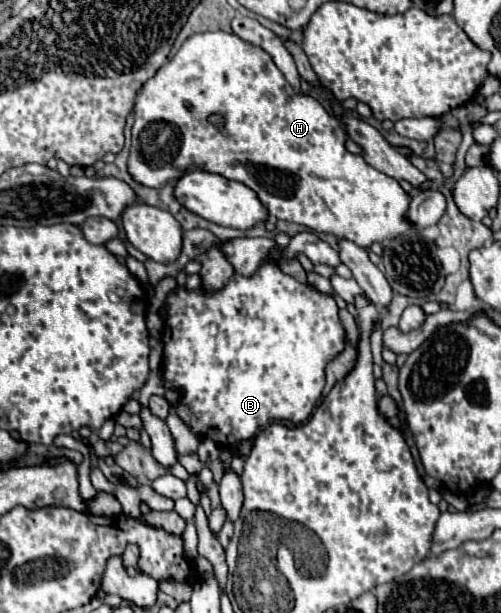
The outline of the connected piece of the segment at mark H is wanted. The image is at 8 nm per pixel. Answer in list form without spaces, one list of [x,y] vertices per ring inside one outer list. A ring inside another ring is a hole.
[[[205,31],[189,37],[175,57],[141,85],[133,117],[135,129],[127,165],[133,179],[147,187],[163,187],[181,177],[183,171],[197,167],[253,189],[275,219],[299,223],[317,233],[341,233],[341,237],[359,247],[371,247],[375,241],[411,229],[403,217],[411,199],[401,185],[373,169],[361,155],[349,153],[345,149],[349,137],[345,137],[337,115],[329,113],[315,97],[297,93],[285,81],[285,75],[277,69],[269,53],[235,33]],[[211,115],[221,115],[225,119],[223,127],[213,125],[209,121]]]

